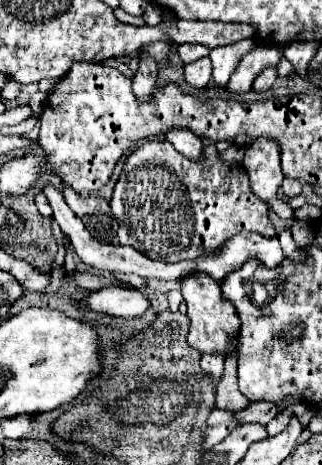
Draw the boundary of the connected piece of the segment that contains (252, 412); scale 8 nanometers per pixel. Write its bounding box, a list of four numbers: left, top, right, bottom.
[235,402,277,426]

